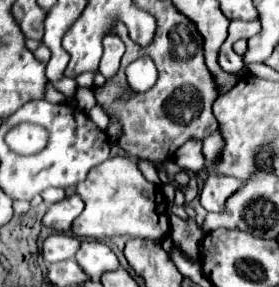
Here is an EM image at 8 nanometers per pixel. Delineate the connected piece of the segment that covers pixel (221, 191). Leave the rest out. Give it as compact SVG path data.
M209 174L209 178L201 188L199 202L207 212L223 212L227 198L231 198L241 186L243 186L243 180L239 178Z

